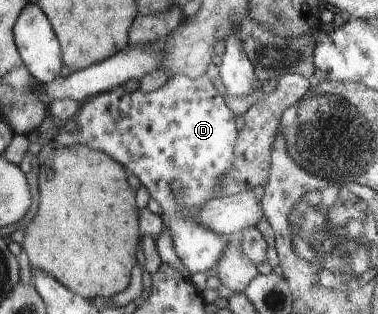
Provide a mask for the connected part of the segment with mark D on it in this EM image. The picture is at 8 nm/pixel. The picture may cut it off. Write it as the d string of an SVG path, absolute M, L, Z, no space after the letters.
M207 74L199 79L175 75L169 76L169 80L162 87L152 92L146 93L140 89L127 92L123 87L119 87L95 95L81 104L75 116L78 126L76 131L60 130L55 139L68 147L79 143L108 152L113 160L125 165L129 172L139 178L160 206L159 214L164 228L169 230L175 252L191 276L196 272L207 273L209 268L213 268L223 258L231 242L228 237L207 228L195 216L199 216L207 202L220 196L220 182L231 167L236 140L239 138L235 118L237 116L227 108L223 96L211 86Z

